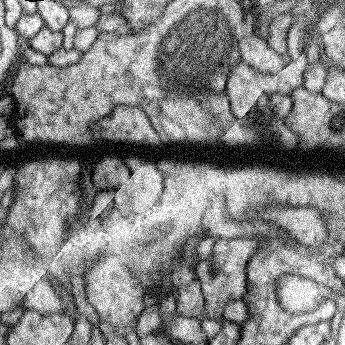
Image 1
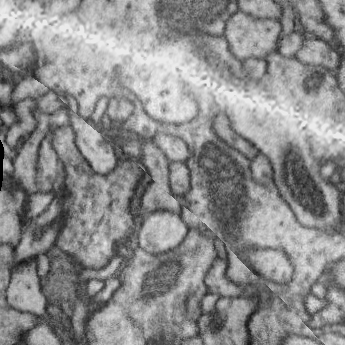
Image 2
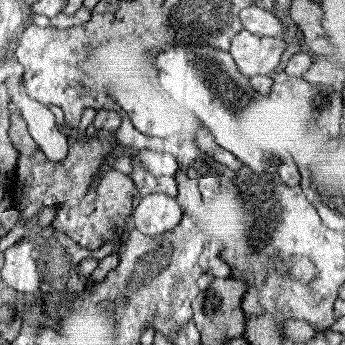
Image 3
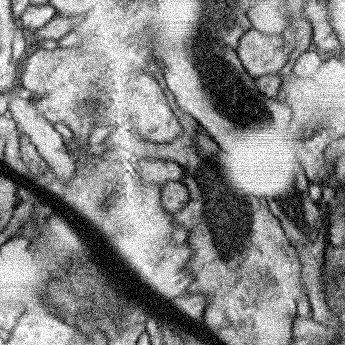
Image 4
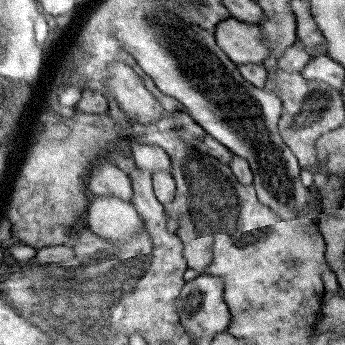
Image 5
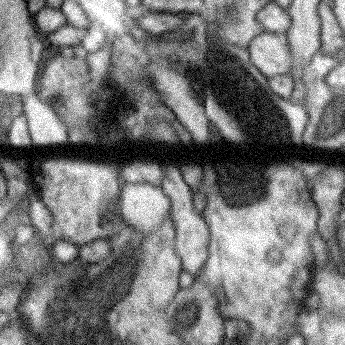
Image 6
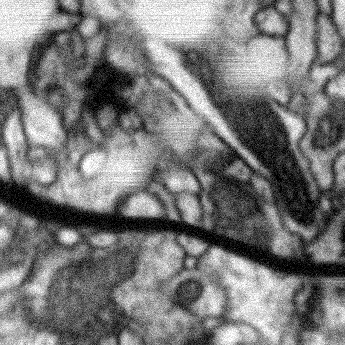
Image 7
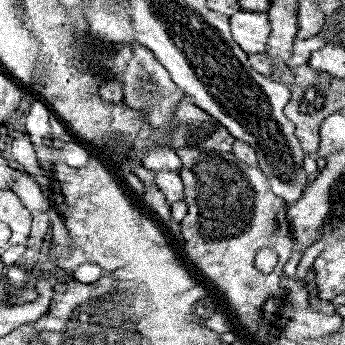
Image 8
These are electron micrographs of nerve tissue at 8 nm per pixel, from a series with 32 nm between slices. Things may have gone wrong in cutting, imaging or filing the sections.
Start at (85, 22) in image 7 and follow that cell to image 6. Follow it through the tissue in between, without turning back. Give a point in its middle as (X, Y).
(96, 38)

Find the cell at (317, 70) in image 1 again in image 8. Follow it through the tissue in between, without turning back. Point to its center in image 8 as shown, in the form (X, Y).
(303, 48)

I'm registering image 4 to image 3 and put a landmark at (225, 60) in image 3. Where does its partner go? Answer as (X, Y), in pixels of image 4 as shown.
(232, 62)

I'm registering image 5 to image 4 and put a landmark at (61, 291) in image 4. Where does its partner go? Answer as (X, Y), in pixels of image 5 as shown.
(20, 284)

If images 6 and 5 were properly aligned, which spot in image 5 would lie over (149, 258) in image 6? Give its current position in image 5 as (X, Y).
(156, 261)

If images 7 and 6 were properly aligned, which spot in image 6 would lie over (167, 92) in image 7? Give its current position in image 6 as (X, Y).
(172, 124)

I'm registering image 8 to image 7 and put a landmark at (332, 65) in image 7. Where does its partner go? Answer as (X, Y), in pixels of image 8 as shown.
(315, 38)

